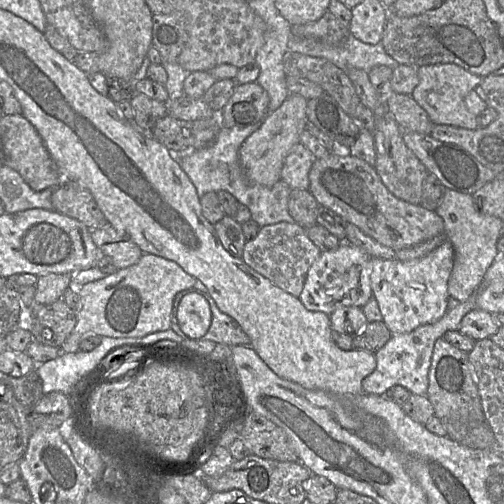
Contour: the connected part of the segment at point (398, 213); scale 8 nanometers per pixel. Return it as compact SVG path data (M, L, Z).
M349 149L316 158L309 172L309 182L309 191L319 205L330 209L344 222L354 224L362 232L393 250L409 248L445 236L443 219L436 211L397 198L384 185L375 168L349 154Z

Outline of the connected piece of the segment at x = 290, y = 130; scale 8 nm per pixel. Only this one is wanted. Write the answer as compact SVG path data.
M290 94L279 108L263 118L261 126L243 142L239 149L239 160L250 182L272 186L281 180L285 158L292 147L300 142L301 133L306 129L307 101L301 95Z

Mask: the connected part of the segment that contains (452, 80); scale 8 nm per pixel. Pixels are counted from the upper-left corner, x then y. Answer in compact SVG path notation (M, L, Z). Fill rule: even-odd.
M433 64L418 68L419 84L412 92L413 99L427 112L434 124L451 125L465 129L478 128L478 116L487 107L480 95L481 76L453 64Z

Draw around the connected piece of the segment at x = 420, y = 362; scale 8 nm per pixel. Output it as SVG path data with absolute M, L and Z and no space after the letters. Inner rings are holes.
M476 293L466 301L448 310L440 319L433 323L421 325L409 333L392 334L388 342L376 351L376 369L362 382L364 393L385 395L393 386L400 385L414 395L426 395L429 384L429 369L435 342L444 337L447 331L458 330L463 317L476 308Z

